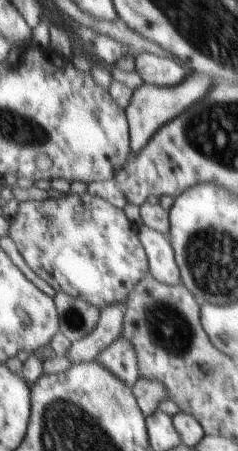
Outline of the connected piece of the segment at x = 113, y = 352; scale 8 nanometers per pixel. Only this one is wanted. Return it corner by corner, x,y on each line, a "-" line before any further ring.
116,338
99,354
97,360
131,387
136,386
143,377
140,365
137,364
137,351
133,344
126,340

